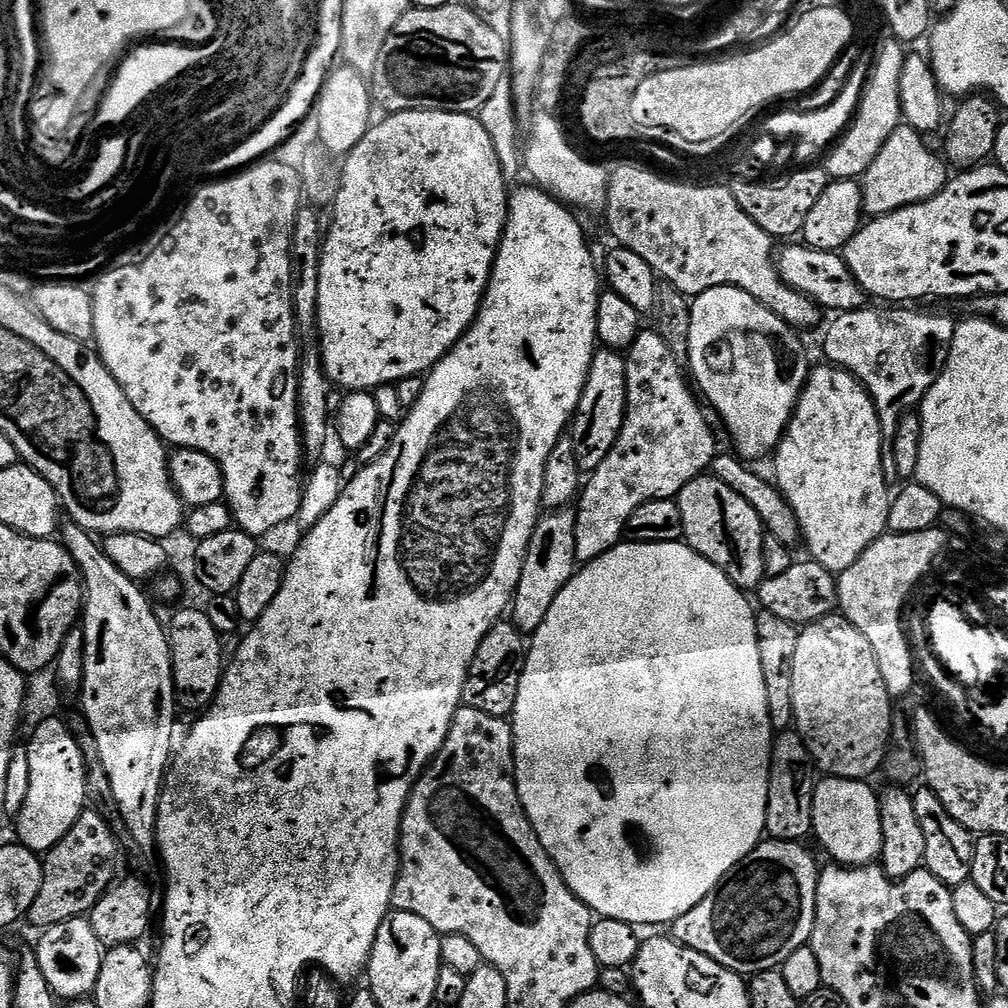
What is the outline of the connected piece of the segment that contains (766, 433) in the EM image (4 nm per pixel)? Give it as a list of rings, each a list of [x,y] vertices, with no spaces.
[[[718,286],[714,290],[706,290],[691,301],[690,307],[690,350],[686,364],[690,369],[691,379],[694,384],[696,379],[695,387],[699,395],[705,401],[708,399],[713,410],[720,415],[720,420],[736,447],[733,448],[735,455],[744,462],[760,460],[767,452],[769,455],[784,437],[792,412],[800,401],[804,383],[808,381],[810,363],[808,364],[808,356],[796,337],[799,335],[789,324],[782,322],[778,314],[762,306],[762,302],[746,294],[746,290],[734,286]]]

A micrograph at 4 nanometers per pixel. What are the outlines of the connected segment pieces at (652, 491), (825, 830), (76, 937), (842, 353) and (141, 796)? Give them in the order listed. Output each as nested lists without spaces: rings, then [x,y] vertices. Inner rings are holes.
[[[642,330],[638,338],[626,349],[626,390],[628,391],[628,409],[624,415],[624,425],[610,450],[606,462],[598,466],[587,477],[575,505],[577,561],[587,562],[606,554],[606,550],[621,543],[626,518],[651,500],[671,500],[679,497],[680,491],[694,478],[705,475],[712,467],[712,460],[718,454],[716,436],[700,409],[701,401],[690,387],[681,361],[670,354],[670,346],[662,342],[660,333],[655,330]]]
[[[829,776],[821,779],[814,790],[814,818],[812,819],[812,831],[815,839],[820,839],[820,844],[829,852],[831,859],[837,864],[846,864],[849,866],[859,866],[862,864],[873,863],[879,857],[882,850],[882,814],[880,813],[880,798],[877,789],[871,788],[871,783],[862,780],[839,780],[837,776]]]
[[[88,916],[70,918],[66,922],[58,922],[58,926],[43,929],[39,936],[40,941],[34,945],[34,951],[38,966],[42,966],[42,974],[52,987],[52,995],[64,1002],[83,1000],[91,995],[106,951],[106,945],[100,941],[98,934],[94,934],[91,919]]]
[[[865,306],[854,310],[853,312],[841,312],[835,317],[836,320],[828,328],[828,333],[824,336],[824,357],[827,363],[834,364],[838,368],[845,368],[850,374],[854,374],[854,378],[858,378],[858,382],[864,384],[864,389],[870,394],[870,398],[876,407],[876,413],[880,419],[880,428],[884,431],[885,437],[890,438],[896,433],[896,424],[900,421],[901,416],[907,412],[913,411],[924,400],[924,395],[930,390],[930,386],[934,386],[934,382],[942,374],[942,370],[946,366],[946,358],[950,354],[950,346],[954,342],[954,330],[957,326],[955,319],[951,320],[948,316],[943,316],[940,312],[919,312],[916,306],[876,306],[880,308],[872,308],[873,306]]]
[[[69,523],[68,537],[63,537],[62,543],[67,548],[69,554],[76,559],[76,564],[80,568],[80,574],[84,578],[84,611],[82,613],[82,627],[84,630],[84,682],[82,693],[84,692],[84,709],[82,715],[86,721],[87,731],[90,733],[90,740],[96,743],[96,752],[100,755],[100,764],[104,767],[104,772],[108,775],[108,784],[112,787],[112,800],[116,803],[116,808],[120,811],[120,820],[124,823],[124,828],[128,831],[130,839],[136,843],[136,848],[148,860],[155,861],[158,856],[156,846],[156,827],[158,826],[158,802],[164,789],[164,777],[170,767],[170,761],[174,756],[174,740],[172,735],[176,732],[176,683],[172,677],[172,651],[168,645],[168,634],[165,625],[160,625],[160,620],[156,617],[156,612],[152,609],[153,601],[144,597],[144,592],[137,581],[132,580],[122,570],[110,560],[104,552],[103,547],[98,543],[97,537],[88,532],[82,526]]]

